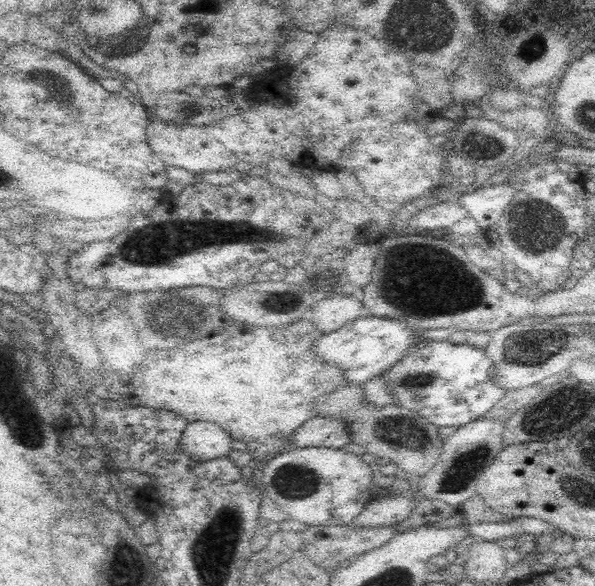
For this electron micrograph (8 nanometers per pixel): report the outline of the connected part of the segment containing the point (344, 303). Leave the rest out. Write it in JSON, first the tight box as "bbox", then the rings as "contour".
{"bbox":[307,292,366,333],"contour":[[[337,292],[334,299],[316,299],[307,318],[318,327],[318,330],[332,333],[346,323],[354,321],[360,315],[366,315],[362,309],[362,297]]]}

